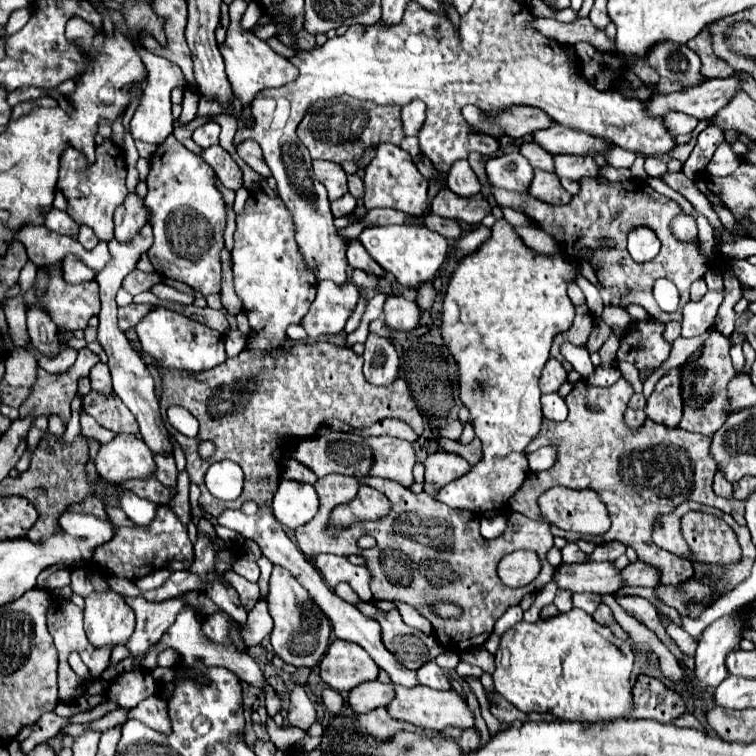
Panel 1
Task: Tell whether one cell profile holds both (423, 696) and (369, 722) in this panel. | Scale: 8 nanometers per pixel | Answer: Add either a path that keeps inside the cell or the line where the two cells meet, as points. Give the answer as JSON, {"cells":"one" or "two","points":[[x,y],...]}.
{"cells":"two","points":[[386,707],[393,719],[404,721],[418,728],[432,729],[436,732]]}

